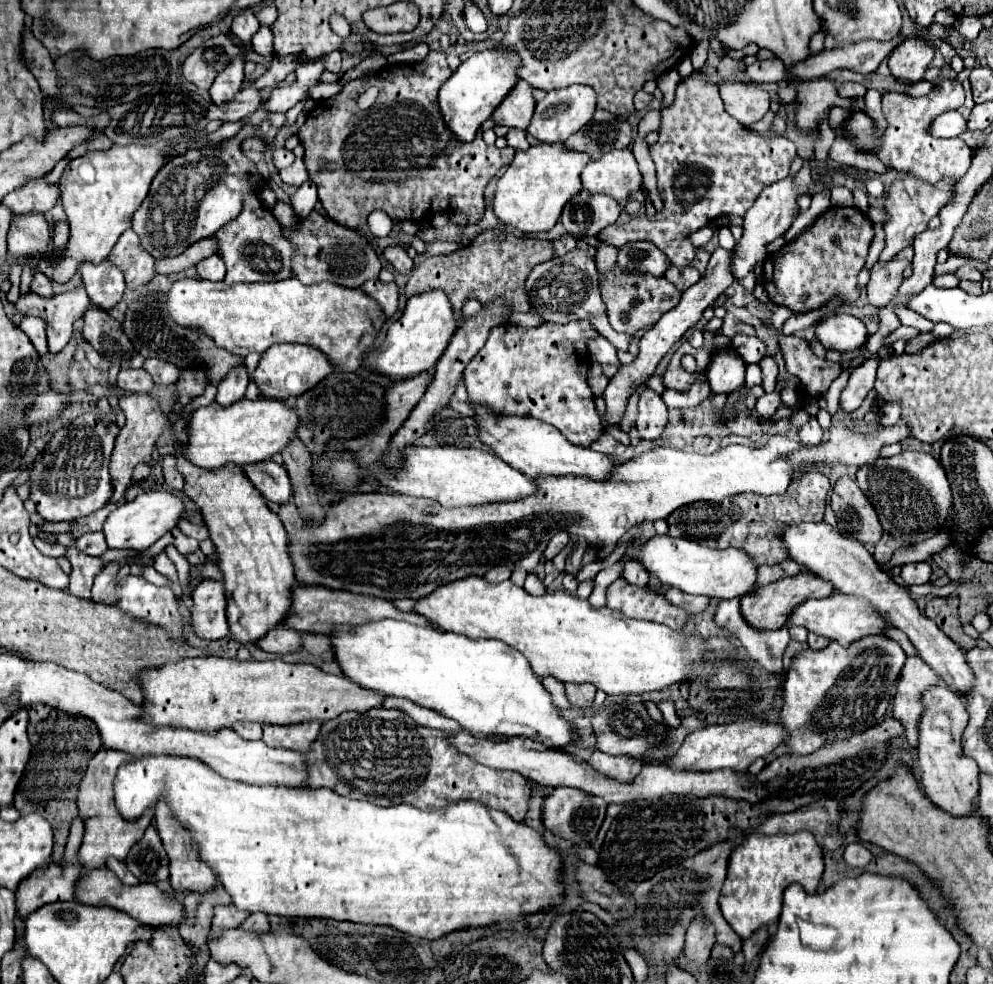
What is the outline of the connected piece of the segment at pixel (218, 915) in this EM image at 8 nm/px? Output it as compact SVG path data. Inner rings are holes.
M229 904L229 906L217 906L215 908L215 916L213 916L211 934L219 934L219 930L239 928L247 916L249 916L247 912L237 910L233 904Z

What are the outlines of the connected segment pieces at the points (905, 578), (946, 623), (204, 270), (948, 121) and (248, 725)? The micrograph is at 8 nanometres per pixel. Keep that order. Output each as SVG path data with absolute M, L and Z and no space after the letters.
M919 562L919 564L907 564L901 568L901 584L905 586L913 586L913 584L927 584L931 576L931 566L927 562Z
M952 594L949 598L931 598L927 602L925 608L925 616L935 620L937 626L951 636L953 642L957 642L961 648L973 648L975 640L969 638L959 622L959 614L957 614L957 606L959 606L959 597L957 594Z
M217 254L201 260L195 268L197 268L199 278L211 280L211 282L221 282L223 274L225 274L225 264L223 264L223 260Z
M957 110L939 114L929 126L929 134L935 138L955 138L965 130L967 130L967 120Z
M235 722L235 726L231 728L239 732L245 740L261 740L261 724L257 722Z

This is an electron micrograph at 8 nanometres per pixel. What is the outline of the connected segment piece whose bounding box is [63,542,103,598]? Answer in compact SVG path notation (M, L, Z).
M75 542L65 546L65 554L63 556L73 566L67 592L73 594L73 596L79 596L79 598L91 598L91 586L93 586L95 576L103 568L103 562L99 558L93 558L89 554L81 552Z

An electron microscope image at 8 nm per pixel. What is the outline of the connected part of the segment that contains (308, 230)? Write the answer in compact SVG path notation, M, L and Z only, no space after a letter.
M317 210L307 218L301 218L299 228L281 228L281 232L295 246L291 270L293 278L299 278L303 284L319 284L327 280L345 288L361 288L367 280L379 276L381 260L367 238L361 232L339 226Z

